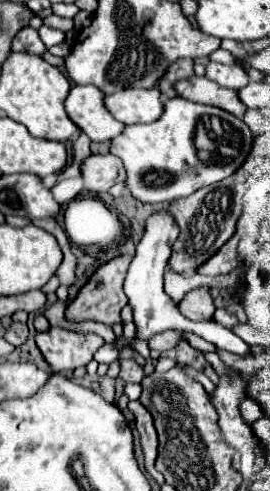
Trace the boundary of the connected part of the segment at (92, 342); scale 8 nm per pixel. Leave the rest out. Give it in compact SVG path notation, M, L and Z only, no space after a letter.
M51 328L49 332L37 334L37 346L53 372L67 372L91 362L93 354L103 346L103 338Z

